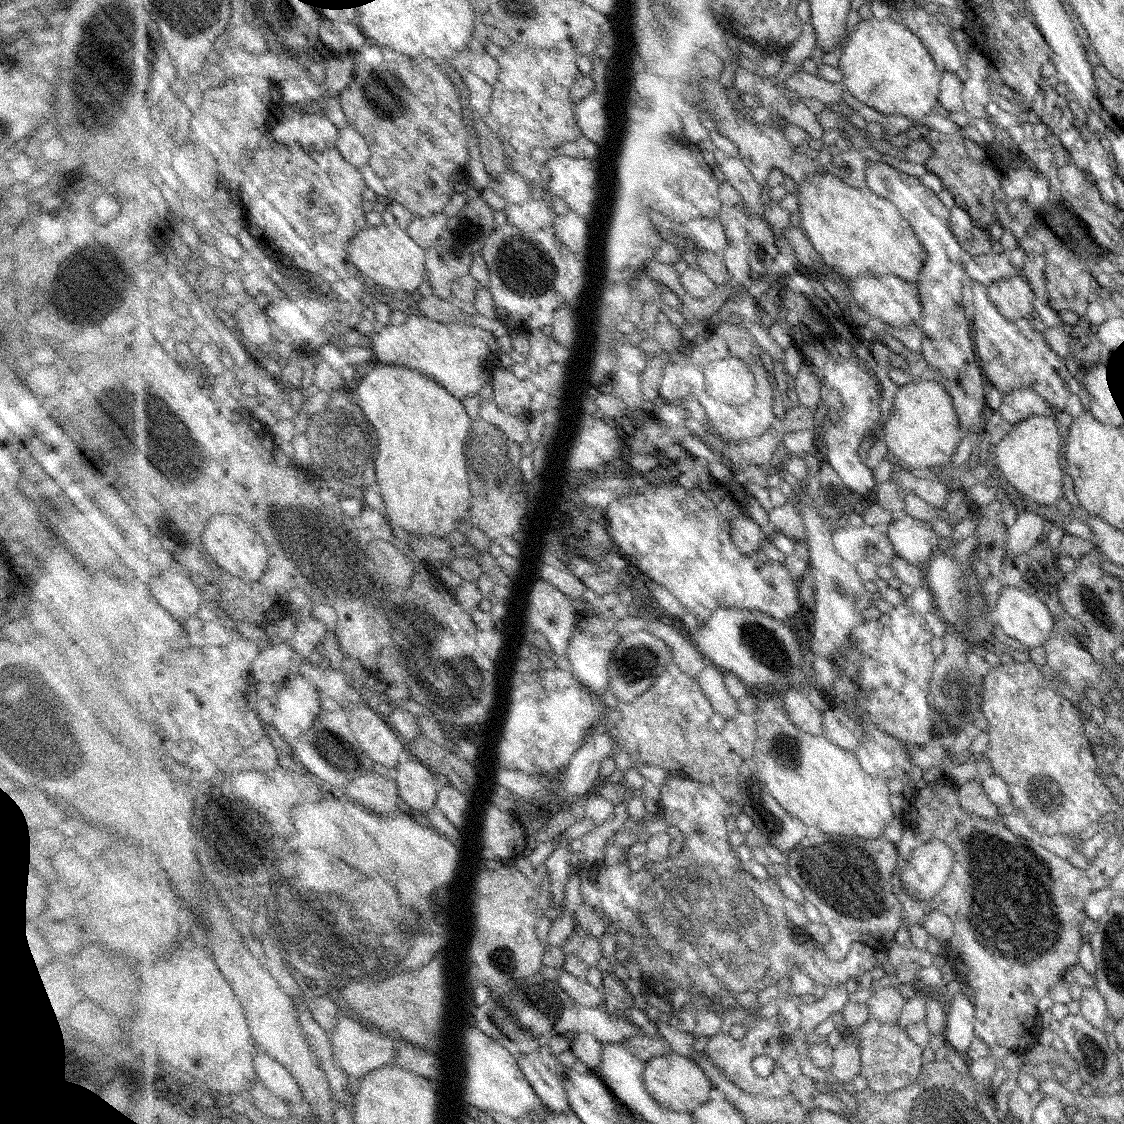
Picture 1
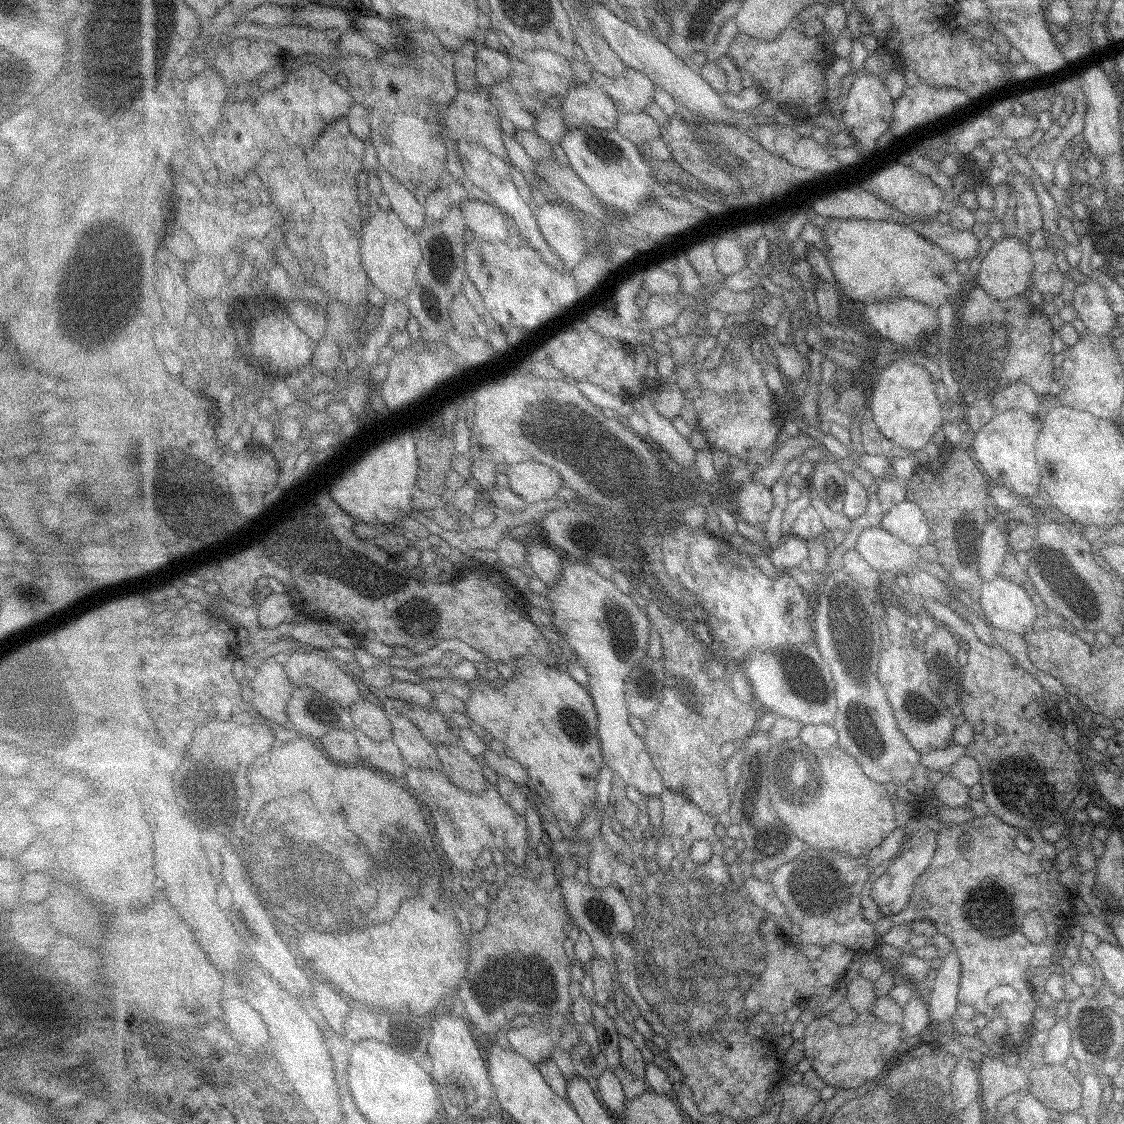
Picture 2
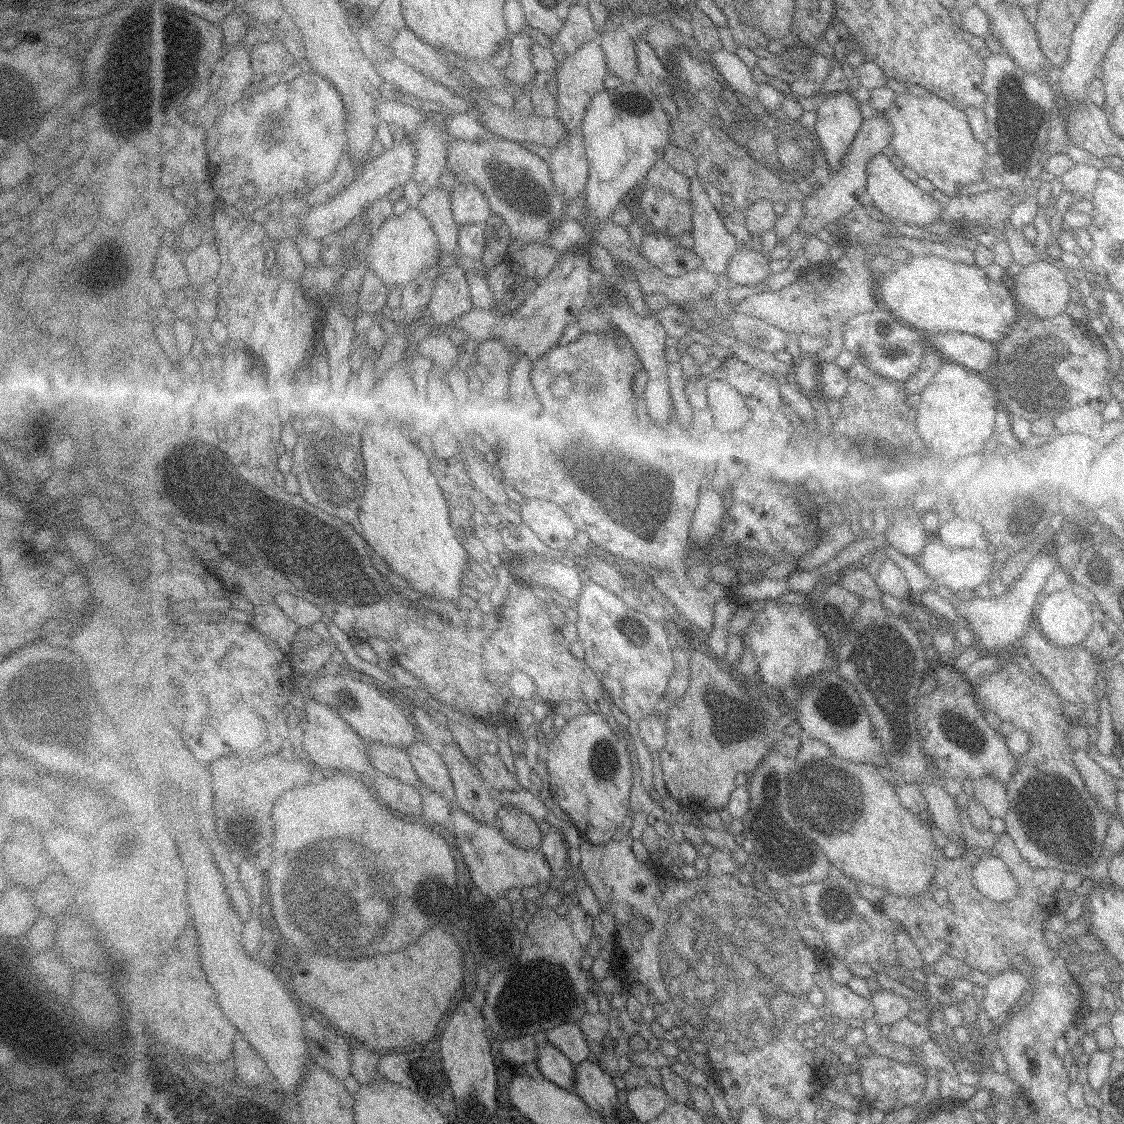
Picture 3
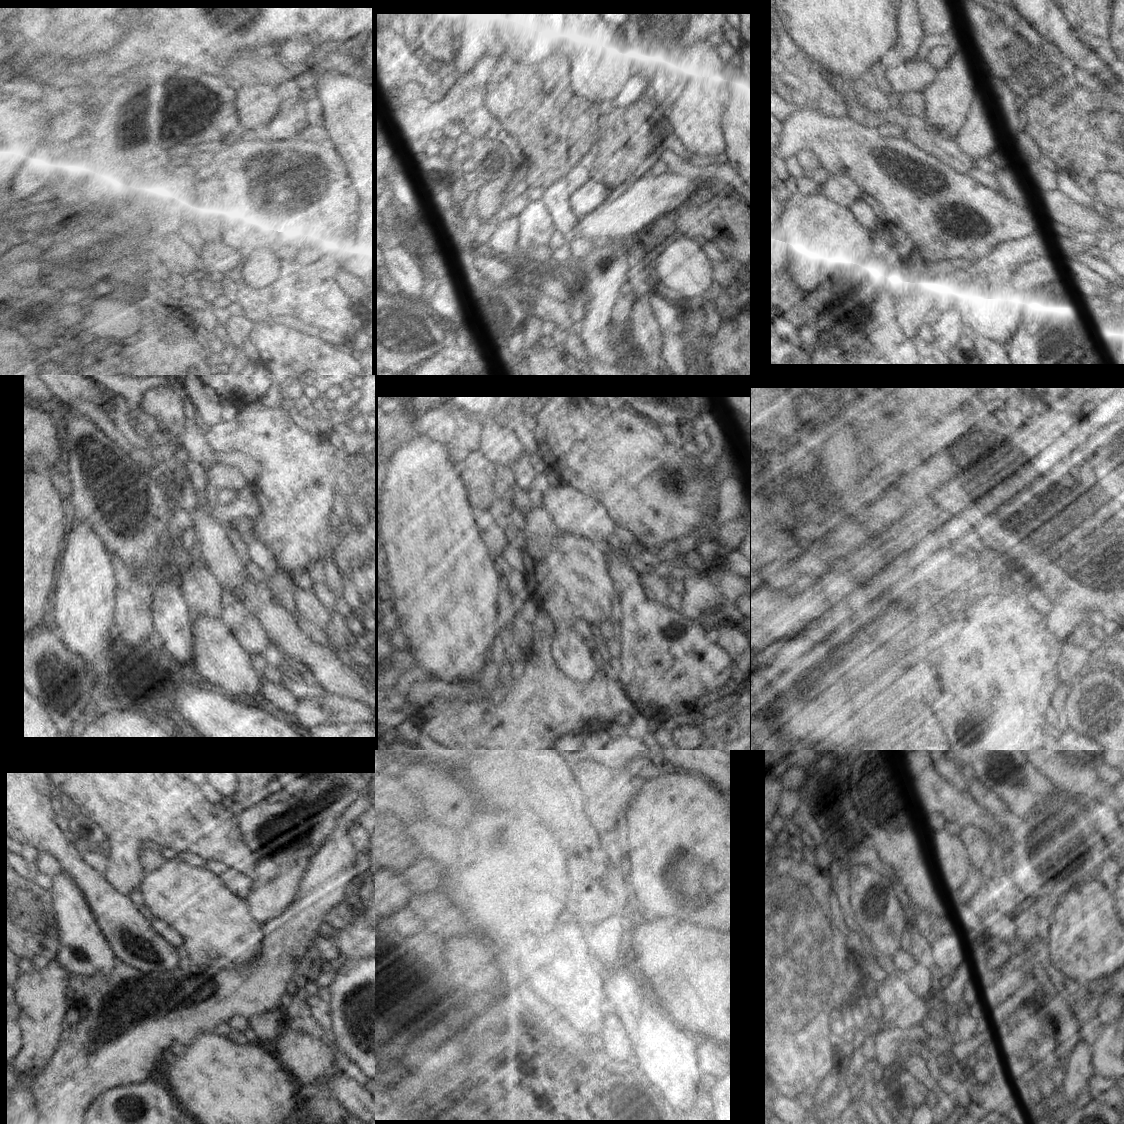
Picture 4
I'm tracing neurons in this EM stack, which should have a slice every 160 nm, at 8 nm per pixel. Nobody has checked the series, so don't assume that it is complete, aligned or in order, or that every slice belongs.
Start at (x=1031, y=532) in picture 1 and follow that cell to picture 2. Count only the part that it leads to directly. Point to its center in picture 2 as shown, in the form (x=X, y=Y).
(x=994, y=545)

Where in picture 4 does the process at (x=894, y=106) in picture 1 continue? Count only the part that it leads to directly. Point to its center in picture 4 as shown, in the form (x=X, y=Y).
(x=190, y=899)

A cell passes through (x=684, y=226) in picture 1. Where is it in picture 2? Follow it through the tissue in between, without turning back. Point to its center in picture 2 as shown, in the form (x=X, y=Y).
(x=731, y=256)

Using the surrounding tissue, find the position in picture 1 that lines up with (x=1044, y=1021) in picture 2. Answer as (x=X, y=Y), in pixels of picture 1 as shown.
(x=1059, y=1059)

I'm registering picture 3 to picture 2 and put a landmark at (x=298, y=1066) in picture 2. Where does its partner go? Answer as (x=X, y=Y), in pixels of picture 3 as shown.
(x=306, y=1106)

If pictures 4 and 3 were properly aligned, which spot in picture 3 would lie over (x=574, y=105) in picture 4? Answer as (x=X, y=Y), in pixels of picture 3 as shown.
(x=935, y=448)

